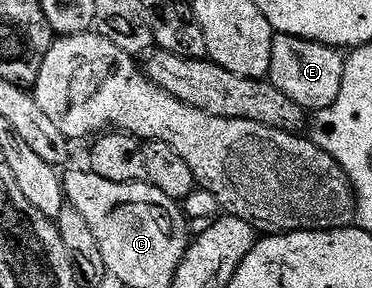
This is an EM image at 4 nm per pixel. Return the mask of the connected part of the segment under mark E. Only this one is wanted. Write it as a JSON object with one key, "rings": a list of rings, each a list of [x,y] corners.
{"rings":[[[275,33],[272,44],[272,64],[268,81],[284,96],[296,100],[308,112],[317,112],[331,106],[340,96],[344,68],[346,67],[343,55],[335,47],[325,46],[300,36]]]}

